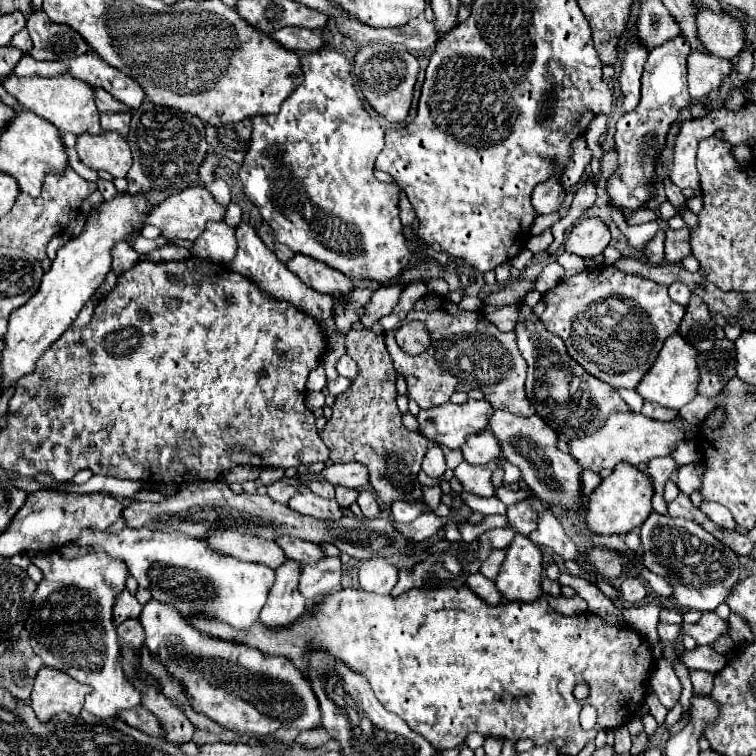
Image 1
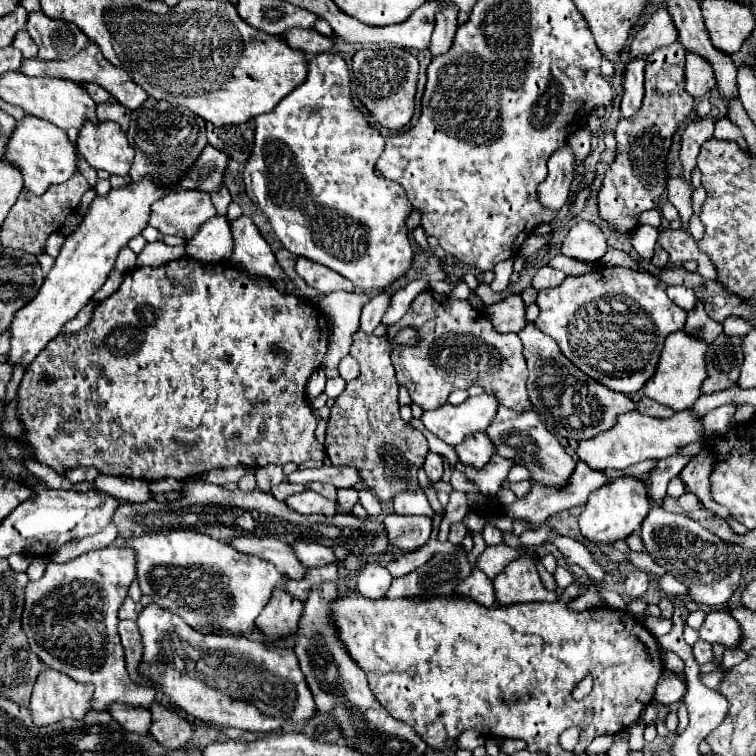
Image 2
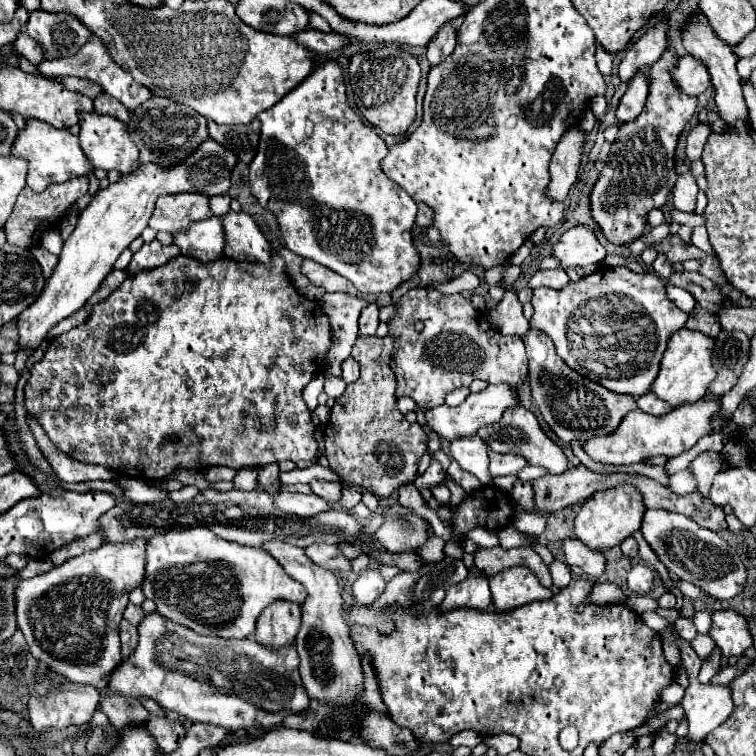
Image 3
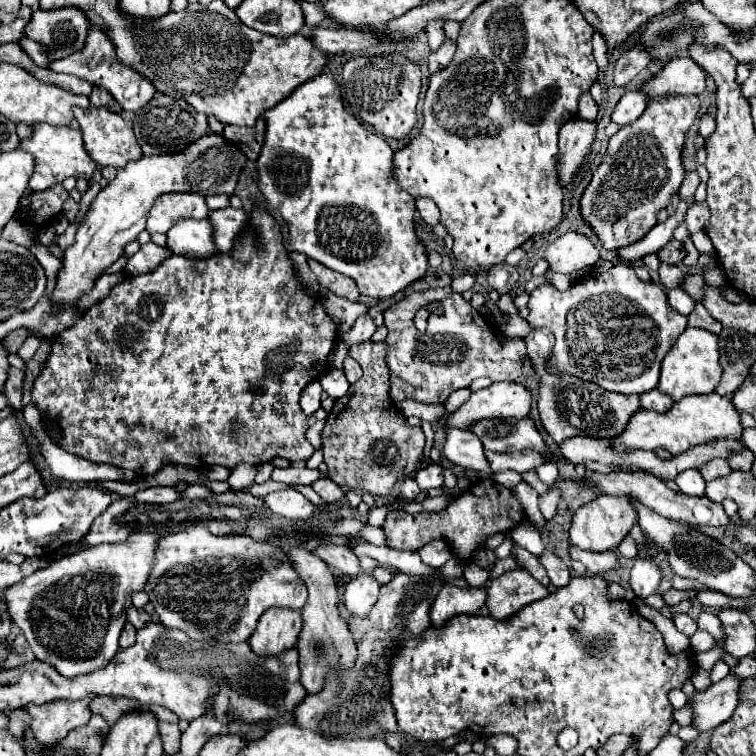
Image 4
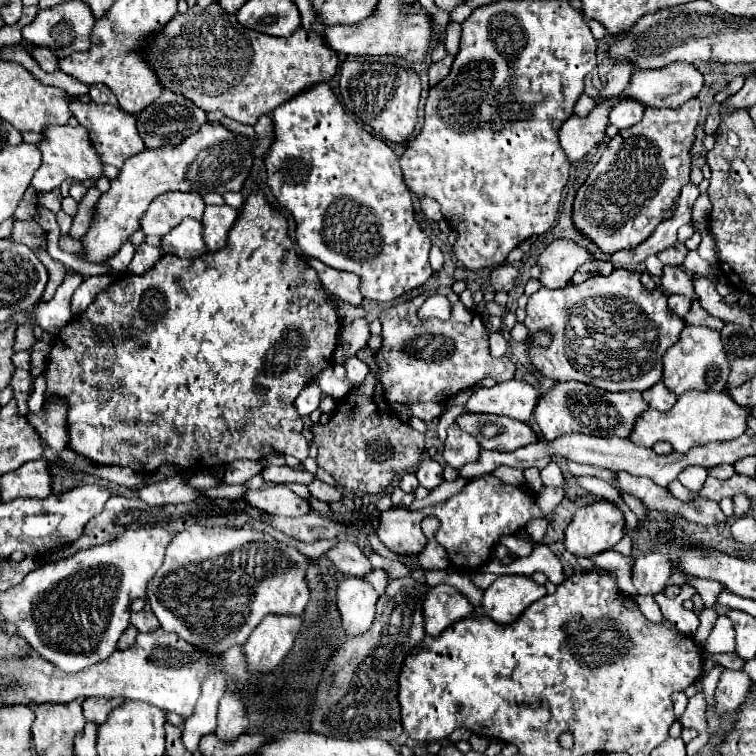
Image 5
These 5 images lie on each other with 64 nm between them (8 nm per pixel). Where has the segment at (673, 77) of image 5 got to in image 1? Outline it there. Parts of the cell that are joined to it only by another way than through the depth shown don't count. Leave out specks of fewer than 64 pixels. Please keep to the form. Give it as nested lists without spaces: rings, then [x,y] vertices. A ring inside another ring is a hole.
[[[692,52],[688,56],[688,92],[692,98],[700,100],[732,74],[734,64],[724,58],[708,56],[704,52]]]

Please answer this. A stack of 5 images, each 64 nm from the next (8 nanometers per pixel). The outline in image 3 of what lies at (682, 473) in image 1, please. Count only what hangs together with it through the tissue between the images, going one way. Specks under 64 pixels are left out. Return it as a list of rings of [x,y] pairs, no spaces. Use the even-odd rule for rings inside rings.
[[[702,452],[690,466],[688,470],[692,472],[694,480],[696,480],[696,488],[698,494],[708,498],[710,496],[710,486],[712,486],[712,478],[722,472],[726,468],[726,460],[720,452]]]

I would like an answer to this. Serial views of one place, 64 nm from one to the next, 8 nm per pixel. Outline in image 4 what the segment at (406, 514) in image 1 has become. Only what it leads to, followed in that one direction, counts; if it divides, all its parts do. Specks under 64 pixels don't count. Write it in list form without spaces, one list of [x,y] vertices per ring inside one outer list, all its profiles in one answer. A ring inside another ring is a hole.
[[[412,478],[412,480],[402,480],[402,484],[400,484],[400,494],[404,496],[404,500],[414,502],[416,496],[420,494],[420,488],[418,488],[416,480],[414,480],[414,478]]]

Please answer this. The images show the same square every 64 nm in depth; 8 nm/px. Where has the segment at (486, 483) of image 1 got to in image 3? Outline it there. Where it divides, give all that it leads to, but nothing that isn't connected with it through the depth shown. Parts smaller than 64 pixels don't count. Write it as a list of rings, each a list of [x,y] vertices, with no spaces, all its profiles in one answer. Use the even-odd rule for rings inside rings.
[[[489,451],[490,466],[488,472],[492,478],[498,476],[508,476],[508,474],[516,474],[520,472],[520,468],[526,466],[526,462],[522,464],[520,456],[512,456],[512,454],[496,454],[496,452]]]

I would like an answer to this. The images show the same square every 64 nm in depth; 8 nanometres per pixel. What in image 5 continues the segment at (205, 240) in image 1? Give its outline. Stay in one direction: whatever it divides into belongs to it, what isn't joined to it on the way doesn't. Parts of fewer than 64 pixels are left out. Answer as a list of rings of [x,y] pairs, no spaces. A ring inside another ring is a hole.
[[[182,220],[176,228],[172,228],[166,236],[162,236],[162,248],[168,254],[176,254],[180,258],[194,260],[196,256],[202,256],[208,252],[208,246],[202,236],[204,226],[198,220]]]

